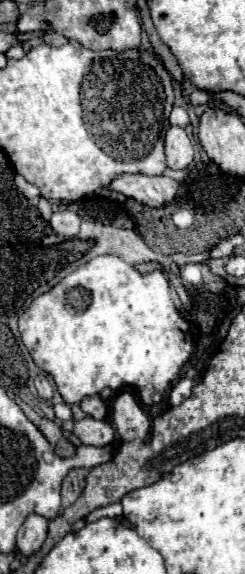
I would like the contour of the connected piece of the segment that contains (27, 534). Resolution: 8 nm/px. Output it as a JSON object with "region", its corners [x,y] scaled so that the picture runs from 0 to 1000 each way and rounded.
{"region":[[[114,899],[90,913],[90,920],[65,930],[65,955],[90,969],[122,972],[139,962],[163,958],[196,930],[196,906],[171,899]]]}

